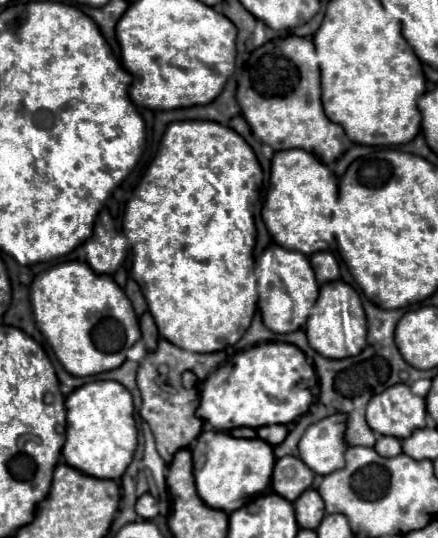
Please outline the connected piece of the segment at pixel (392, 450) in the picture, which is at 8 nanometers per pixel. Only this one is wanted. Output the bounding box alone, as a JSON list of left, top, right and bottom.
[375,436,401,456]

